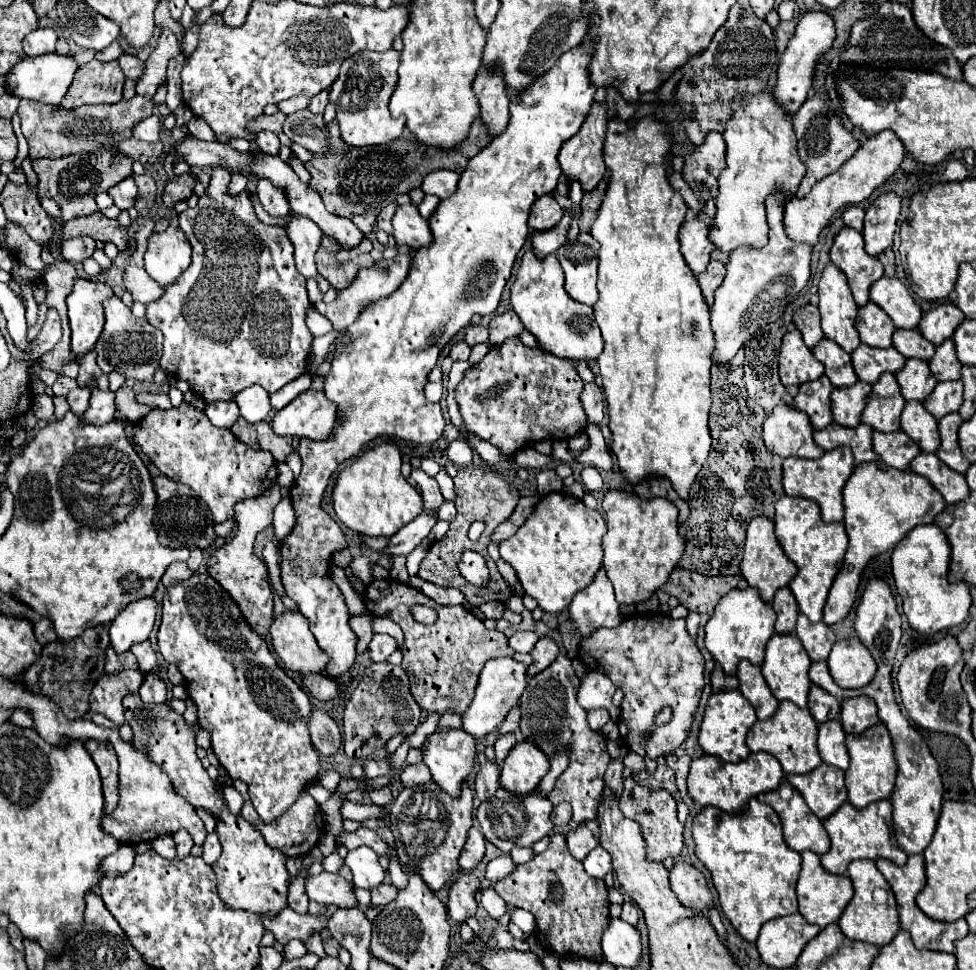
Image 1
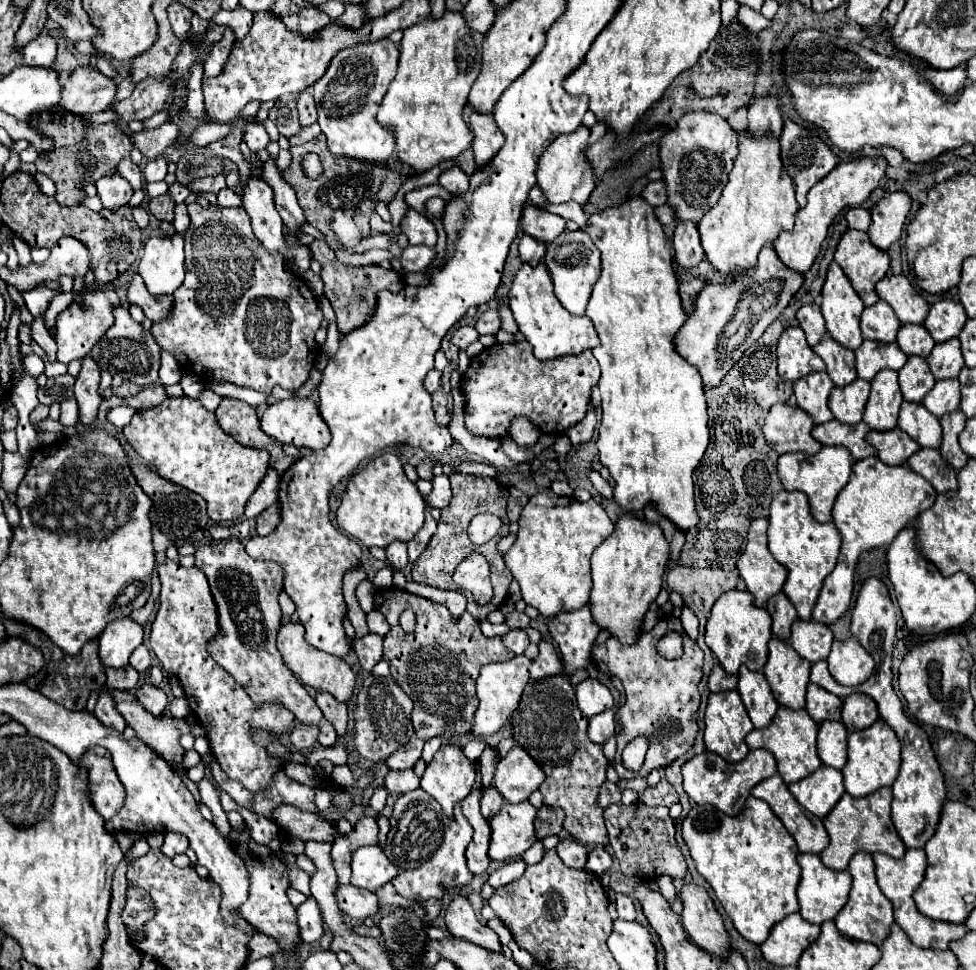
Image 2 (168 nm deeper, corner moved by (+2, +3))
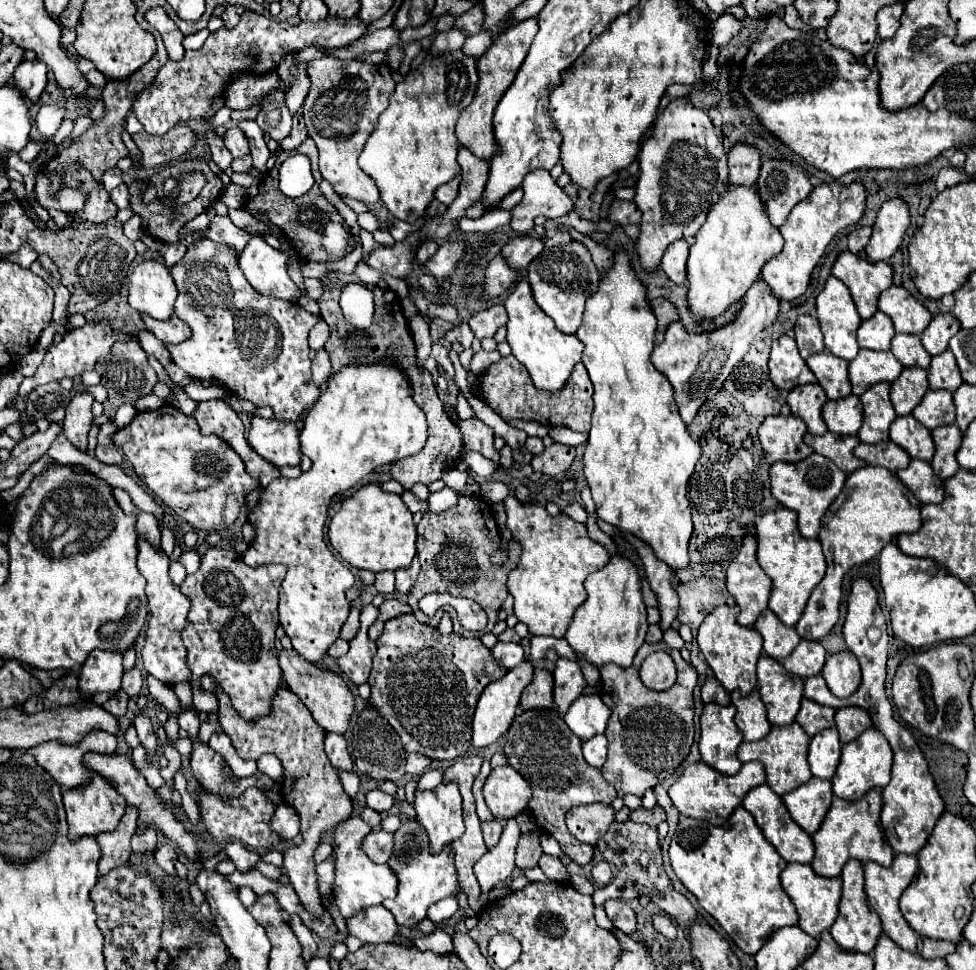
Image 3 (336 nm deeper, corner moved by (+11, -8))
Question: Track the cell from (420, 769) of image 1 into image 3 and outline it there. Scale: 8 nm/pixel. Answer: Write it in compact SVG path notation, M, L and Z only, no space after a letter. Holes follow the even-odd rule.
M373 789L367 793L367 807L379 813L387 813L391 807L395 805L395 799L387 793L383 793L381 789Z

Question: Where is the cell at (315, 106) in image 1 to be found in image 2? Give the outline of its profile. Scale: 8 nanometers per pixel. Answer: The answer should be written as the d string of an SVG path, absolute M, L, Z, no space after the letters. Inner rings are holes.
M310 90L300 94L298 112L300 112L300 124L302 126L310 126L316 122L316 104L314 104L314 96Z

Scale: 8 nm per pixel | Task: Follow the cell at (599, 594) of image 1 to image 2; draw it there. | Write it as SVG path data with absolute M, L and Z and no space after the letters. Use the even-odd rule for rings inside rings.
M590 606L578 610L560 612L548 622L550 636L558 642L564 672L570 676L576 668L586 668L590 660L590 650L600 634L600 624L594 620Z

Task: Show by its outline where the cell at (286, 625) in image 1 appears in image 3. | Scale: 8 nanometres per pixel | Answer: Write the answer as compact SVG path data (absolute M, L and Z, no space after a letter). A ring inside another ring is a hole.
M293 649L291 651L281 651L279 665L281 665L281 671L283 671L287 687L293 689L295 695L303 701L303 705L311 711L315 723L321 725L327 733L343 735L347 731L349 719L351 719L351 715L355 711L355 699L353 699L353 693L349 691L347 683L337 673L321 671L315 665L307 663Z

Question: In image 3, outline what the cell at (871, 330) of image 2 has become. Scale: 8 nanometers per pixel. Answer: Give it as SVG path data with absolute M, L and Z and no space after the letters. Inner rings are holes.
M877 311L871 319L863 321L857 331L859 347L873 349L873 351L887 351L891 347L891 339L895 335L891 317Z

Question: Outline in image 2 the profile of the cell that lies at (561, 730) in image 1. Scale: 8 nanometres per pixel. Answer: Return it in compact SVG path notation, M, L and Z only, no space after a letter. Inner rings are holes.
M558 674L558 676L540 678L540 680L530 680L524 688L518 708L512 714L512 730L514 730L514 740L518 742L518 746L522 746L546 772L546 780L540 786L540 792L544 796L544 806L564 808L566 812L564 828L582 844L608 846L608 832L604 826L602 806L598 804L598 790L602 782L606 780L608 760L602 752L602 744L594 744L588 740L588 734L586 734L588 718L582 716L582 712L576 706L576 694L570 684L570 678L566 674Z

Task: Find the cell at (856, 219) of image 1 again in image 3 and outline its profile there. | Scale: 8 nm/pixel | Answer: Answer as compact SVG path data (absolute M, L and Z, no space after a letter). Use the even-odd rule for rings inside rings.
M859 227L849 233L849 251L861 253L871 239L871 227Z

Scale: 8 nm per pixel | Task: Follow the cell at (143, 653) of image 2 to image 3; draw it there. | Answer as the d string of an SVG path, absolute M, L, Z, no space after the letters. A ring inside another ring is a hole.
M135 667L135 669L131 669L131 671L127 671L127 673L123 675L121 689L123 689L123 691L129 695L129 697L139 695L141 685L143 685L143 679L141 679L141 671L139 671L137 667Z

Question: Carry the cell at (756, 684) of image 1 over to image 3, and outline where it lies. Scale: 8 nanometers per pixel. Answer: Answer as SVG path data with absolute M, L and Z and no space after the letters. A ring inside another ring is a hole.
M733 691L731 701L733 701L735 709L737 709L735 723L741 729L745 741L763 739L771 731L765 705L761 703L761 697L757 695L757 691L753 691L747 697L743 697L739 691Z

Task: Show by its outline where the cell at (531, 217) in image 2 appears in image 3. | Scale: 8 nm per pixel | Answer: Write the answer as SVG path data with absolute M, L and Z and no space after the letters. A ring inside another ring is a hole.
M517 235L501 249L501 255L505 257L507 265L513 267L513 271L523 271L541 251L543 251L541 239L535 239L531 235Z

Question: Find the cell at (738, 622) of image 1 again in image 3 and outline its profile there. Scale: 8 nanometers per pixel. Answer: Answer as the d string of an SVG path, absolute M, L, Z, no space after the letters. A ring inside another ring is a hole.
M723 605L713 609L705 621L699 627L697 633L697 643L701 653L705 655L705 661L713 669L715 677L721 681L721 685L731 693L731 691L741 691L741 695L749 695L755 689L757 675L755 675L755 665L757 659L761 657L761 635L753 627L741 627L737 623L739 607L737 605Z

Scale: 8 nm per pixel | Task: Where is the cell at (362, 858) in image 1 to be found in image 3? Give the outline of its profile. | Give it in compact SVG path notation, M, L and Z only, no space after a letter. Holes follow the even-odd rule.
M357 815L337 823L333 829L333 855L335 856L335 883L333 883L333 897L339 907L343 919L355 917L361 909L381 905L385 899L397 895L397 875L395 871L383 863L373 863L361 850L362 840L371 833L371 827Z

